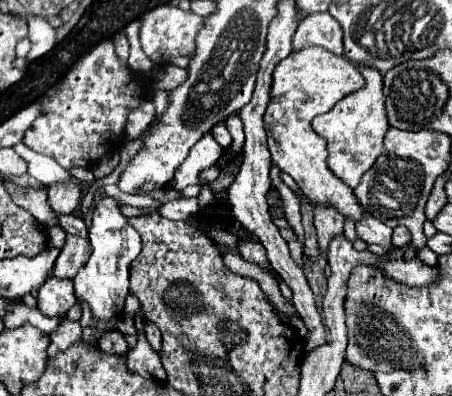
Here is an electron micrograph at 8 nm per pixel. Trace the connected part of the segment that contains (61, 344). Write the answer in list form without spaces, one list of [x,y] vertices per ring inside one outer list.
[[[65,316],[59,322],[59,326],[49,334],[49,340],[51,340],[51,344],[47,348],[49,356],[55,356],[55,354],[67,350],[73,342],[81,340],[81,326],[79,326],[79,322],[73,322],[73,320],[69,320]]]

